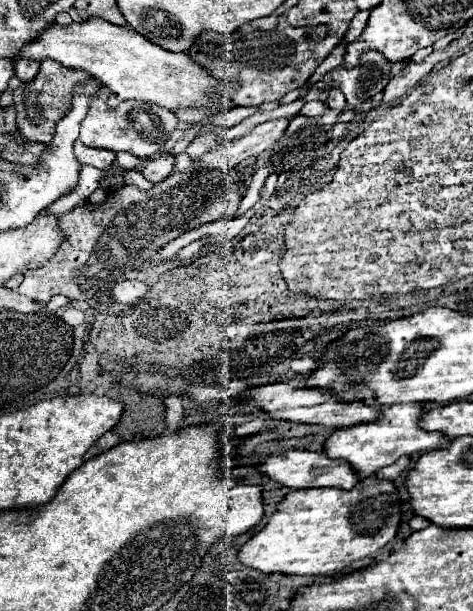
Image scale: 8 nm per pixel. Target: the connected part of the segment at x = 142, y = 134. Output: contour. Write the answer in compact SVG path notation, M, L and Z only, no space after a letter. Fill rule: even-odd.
M104 86L98 98L90 102L90 110L80 124L80 140L90 148L102 148L112 152L126 150L138 156L140 160L144 160L160 152L166 140L170 138L170 134L176 130L178 118L166 108L158 108L156 104L142 104L136 100L128 100L128 102L122 102L118 108L110 108L106 100L108 100L108 88Z

